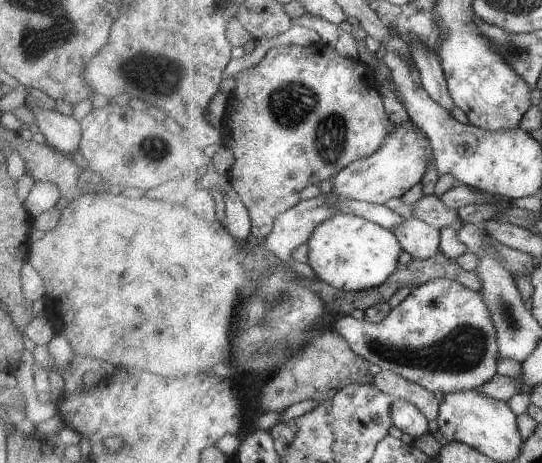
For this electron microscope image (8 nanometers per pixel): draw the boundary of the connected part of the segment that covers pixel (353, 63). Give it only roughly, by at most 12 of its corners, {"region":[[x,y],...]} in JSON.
{"region":[[322,42],[240,70],[222,185],[267,237],[384,147],[375,69]]}

